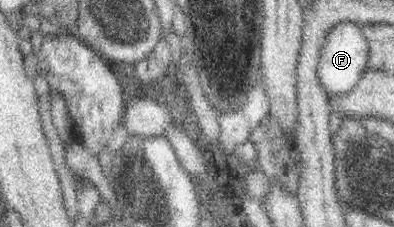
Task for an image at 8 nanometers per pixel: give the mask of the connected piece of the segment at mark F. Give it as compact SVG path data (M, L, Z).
M352 22L335 25L326 36L320 50L319 79L326 95L347 92L355 87L360 75L367 71L368 44L362 28Z

